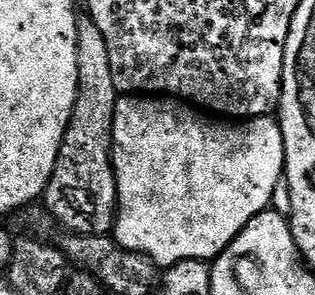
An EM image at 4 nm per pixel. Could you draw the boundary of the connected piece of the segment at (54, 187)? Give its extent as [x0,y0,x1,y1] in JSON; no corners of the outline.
[43,16,119,236]

